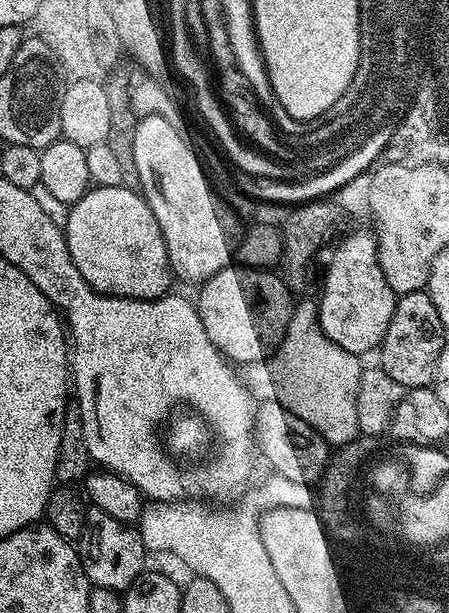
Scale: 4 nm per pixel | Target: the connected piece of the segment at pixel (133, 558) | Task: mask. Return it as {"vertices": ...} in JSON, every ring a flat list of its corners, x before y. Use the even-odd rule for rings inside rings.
{"vertices":[[98,511,88,512,87,525,77,539,77,548,88,581,97,587,120,591,126,591,138,579,139,574,144,572,143,556,148,556,149,553,143,546,138,528]]}

